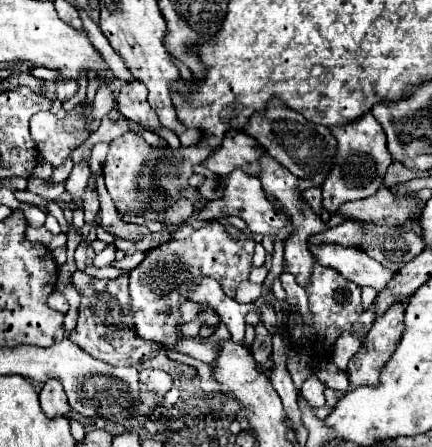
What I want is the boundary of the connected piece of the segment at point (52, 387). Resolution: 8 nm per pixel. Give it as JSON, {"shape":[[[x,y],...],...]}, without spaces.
{"shape":[[[55,380],[45,382],[45,386],[39,394],[39,404],[41,404],[41,410],[47,414],[47,418],[67,416],[71,410],[67,404],[67,398],[63,394],[63,386],[59,386],[59,382],[55,382]]]}

